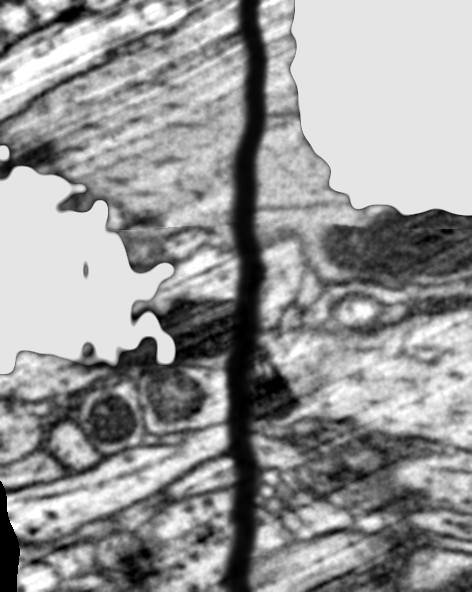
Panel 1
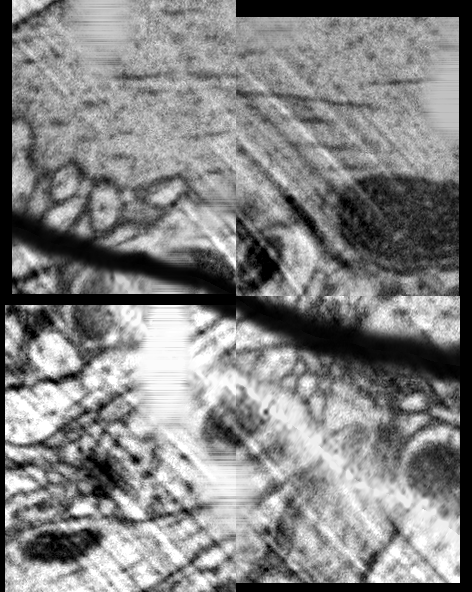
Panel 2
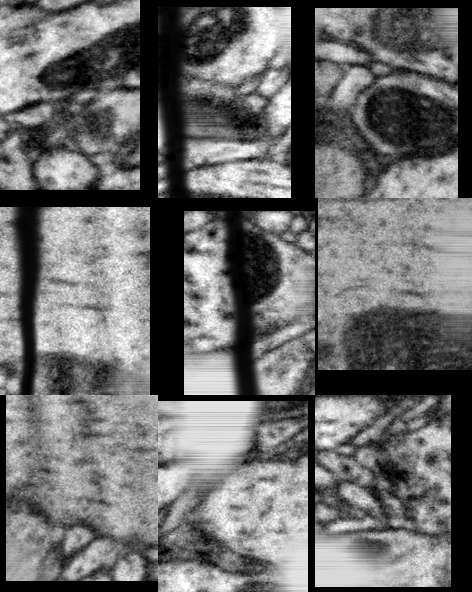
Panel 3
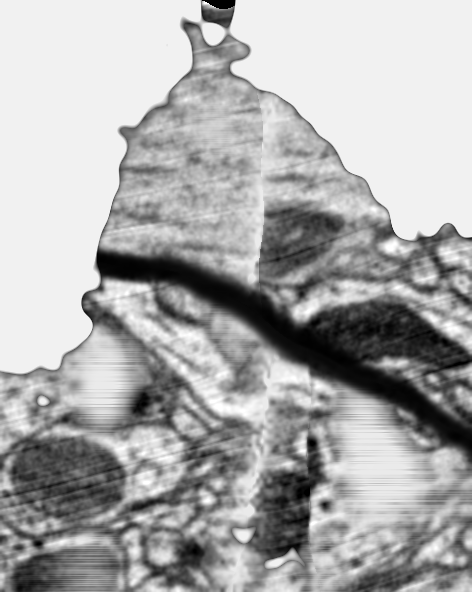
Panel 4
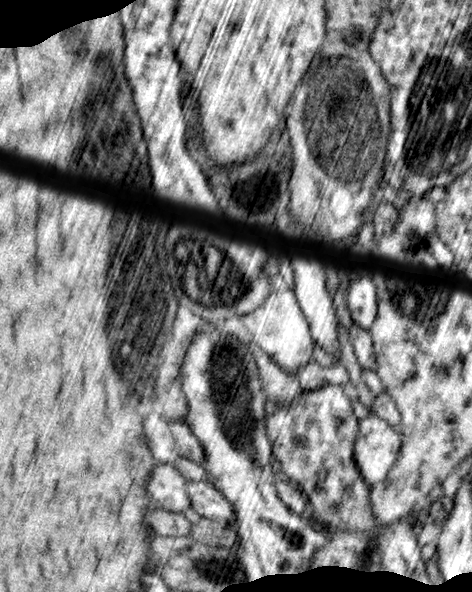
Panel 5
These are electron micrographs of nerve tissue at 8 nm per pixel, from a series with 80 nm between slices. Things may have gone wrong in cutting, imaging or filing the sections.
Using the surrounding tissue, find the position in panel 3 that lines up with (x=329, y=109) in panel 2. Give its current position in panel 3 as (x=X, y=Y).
(x=323, y=245)

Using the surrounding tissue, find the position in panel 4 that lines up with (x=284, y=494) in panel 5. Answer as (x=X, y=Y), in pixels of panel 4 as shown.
(x=464, y=380)

